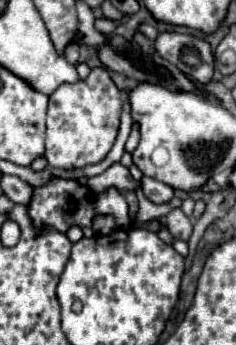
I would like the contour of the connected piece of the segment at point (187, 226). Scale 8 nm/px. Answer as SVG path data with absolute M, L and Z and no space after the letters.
M175 208L167 214L167 230L173 234L175 240L189 240L191 232L193 232L193 224L191 220L183 214L181 208Z

